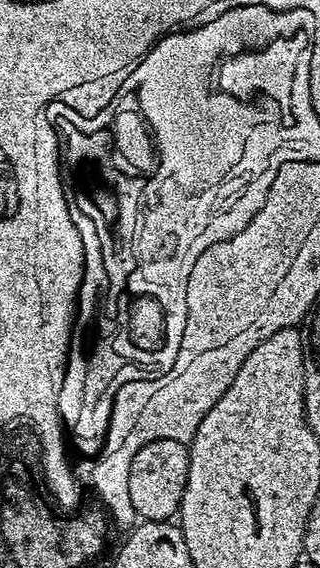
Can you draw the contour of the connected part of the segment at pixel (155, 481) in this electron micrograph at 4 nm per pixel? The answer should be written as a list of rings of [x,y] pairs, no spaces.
[[[155,440],[135,452],[135,460],[131,460],[127,488],[131,492],[131,504],[138,519],[146,522],[167,522],[180,511],[188,467],[189,447],[179,440]]]

